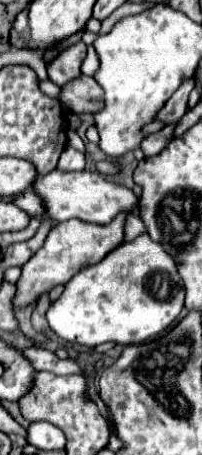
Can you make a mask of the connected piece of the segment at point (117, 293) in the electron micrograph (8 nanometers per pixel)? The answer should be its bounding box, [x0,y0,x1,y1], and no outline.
[46,234,186,348]

